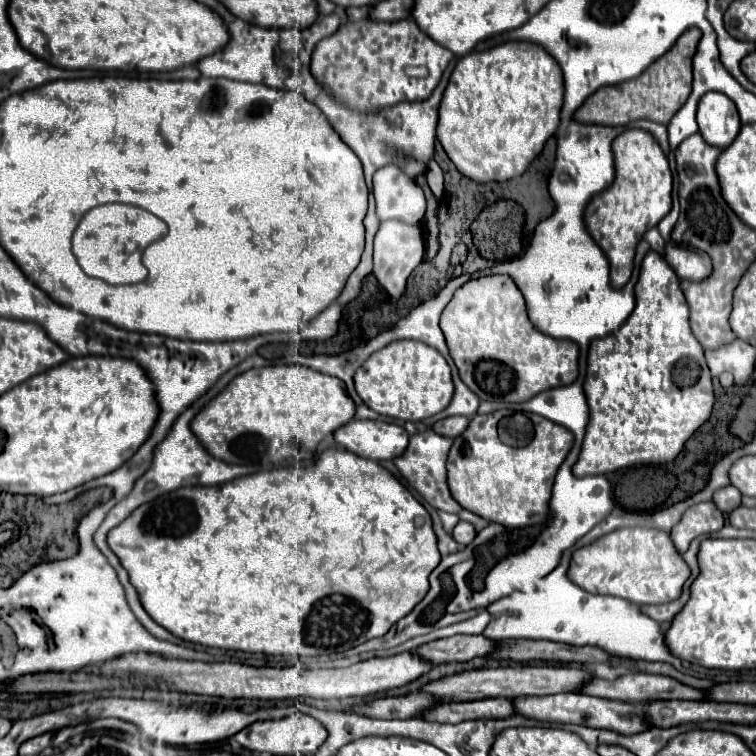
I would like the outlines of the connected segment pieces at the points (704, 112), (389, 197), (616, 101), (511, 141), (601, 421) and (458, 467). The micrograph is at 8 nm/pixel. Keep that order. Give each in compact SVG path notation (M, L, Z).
M707 92L699 100L697 124L705 142L717 148L727 148L741 130L735 102L721 92Z
M387 164L375 172L373 192L379 220L421 224L425 216L425 194L399 166Z
M689 28L685 34L681 34L675 46L659 60L655 60L639 78L627 80L619 86L603 86L593 96L589 96L587 102L575 112L575 120L585 124L625 126L633 120L647 118L659 124L669 124L673 114L685 104L685 100L691 94L691 82L693 82L691 60L697 52L699 40L701 40L699 28Z
M515 40L459 58L439 106L437 138L461 174L475 182L521 176L559 126L563 72L539 44Z
M649 250L641 264L641 276L635 286L635 296L635 310L625 320L625 324L613 334L591 342L587 378L583 384L591 420L579 460L573 466L575 476L609 474L635 464L673 462L683 450L683 444L695 434L695 430L711 418L715 394L703 346L691 332L689 306L679 286L679 276L655 250Z
M497 410L485 416L475 414L465 434L453 440L449 460L447 460L449 490L465 510L475 512L477 516L489 522L497 522L509 528L541 524L549 516L549 500L551 500L555 474L563 464L563 460L567 458L573 446L573 440L575 438L567 428L553 424L551 420L541 418L537 414L513 412L513 410Z

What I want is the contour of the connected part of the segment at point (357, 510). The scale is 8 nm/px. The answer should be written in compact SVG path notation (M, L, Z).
M329 448L319 454L317 462L307 468L279 468L241 476L223 486L195 486L169 492L145 506L139 506L127 520L123 520L117 528L109 532L107 542L129 572L129 578L137 588L141 604L145 606L149 616L155 622L163 624L169 632L177 634L177 638L225 650L281 656L319 656L347 652L371 638L385 636L397 620L405 618L425 598L429 590L429 574L441 562L441 554L437 550L437 536L433 532L433 520L425 506L401 484L401 480L375 460L367 460L349 450L335 448Z

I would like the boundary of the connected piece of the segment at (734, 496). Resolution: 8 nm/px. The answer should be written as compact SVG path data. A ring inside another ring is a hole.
M725 486L715 492L713 502L717 504L719 510L723 510L725 514L731 514L735 508L741 506L741 492L735 486Z

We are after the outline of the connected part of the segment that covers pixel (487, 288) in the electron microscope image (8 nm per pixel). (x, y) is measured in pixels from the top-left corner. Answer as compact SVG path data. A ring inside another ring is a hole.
M505 274L483 276L463 284L441 316L441 330L445 334L449 352L459 368L461 380L481 398L495 402L527 402L533 394L551 390L553 386L567 386L579 376L579 346L571 340L555 340L541 334L527 316L527 306L521 290L513 278Z

